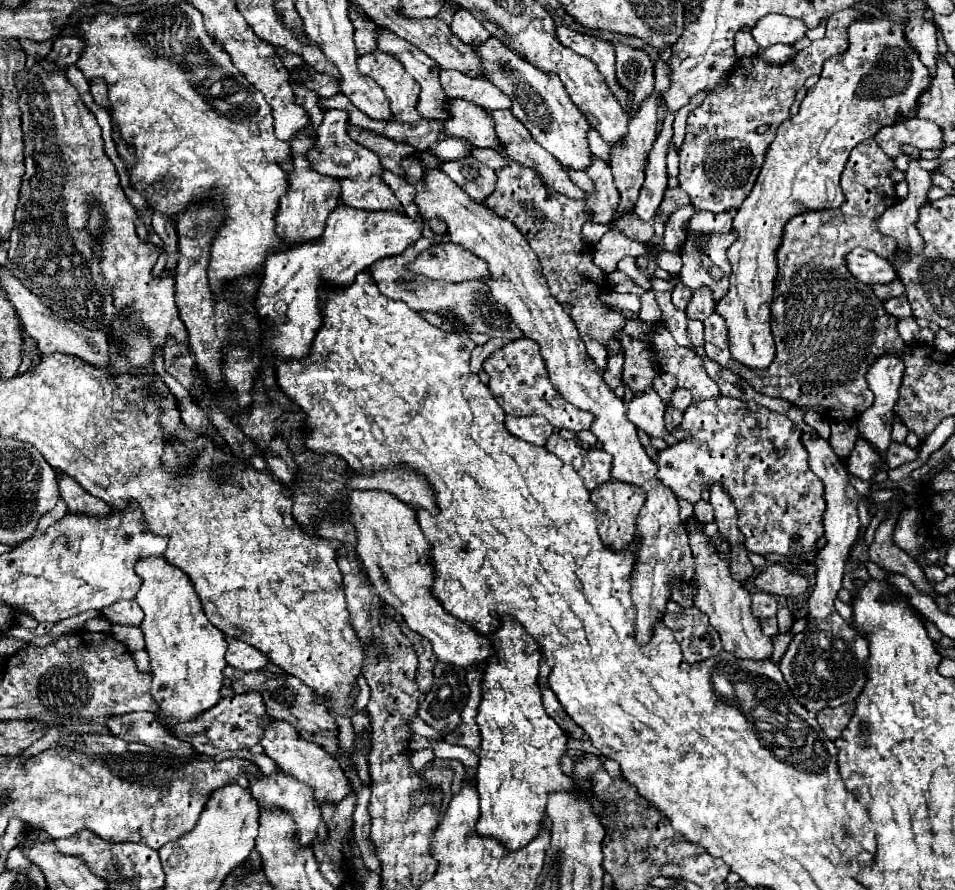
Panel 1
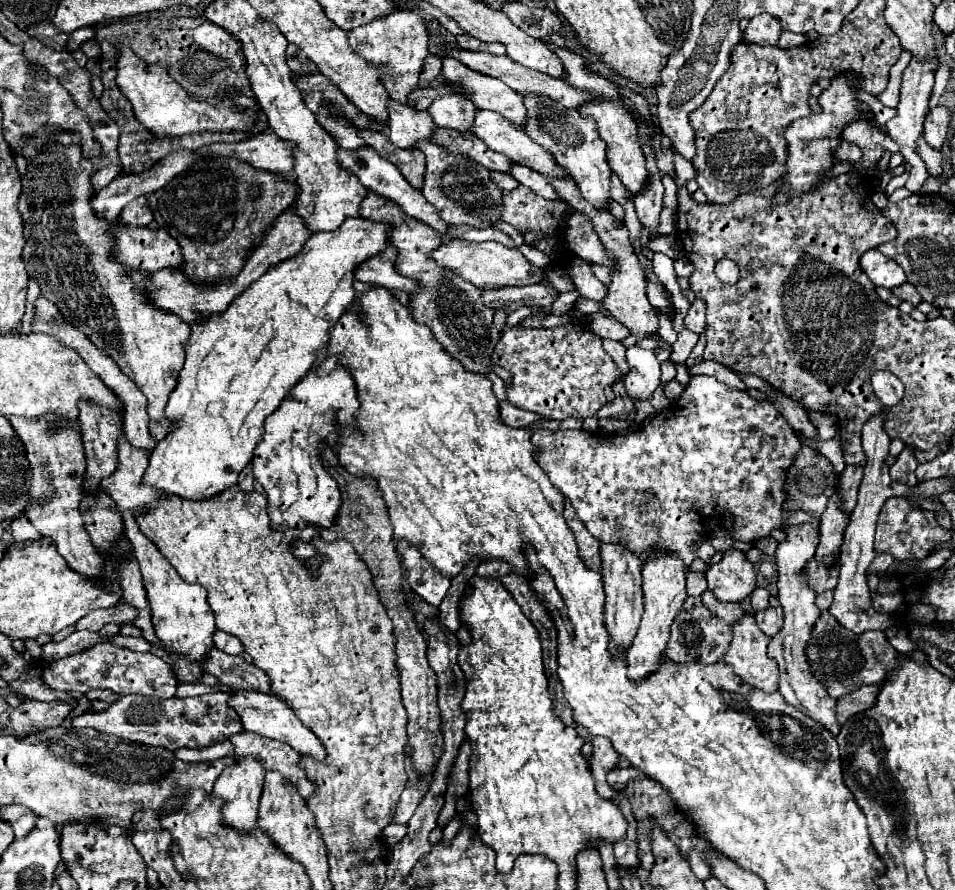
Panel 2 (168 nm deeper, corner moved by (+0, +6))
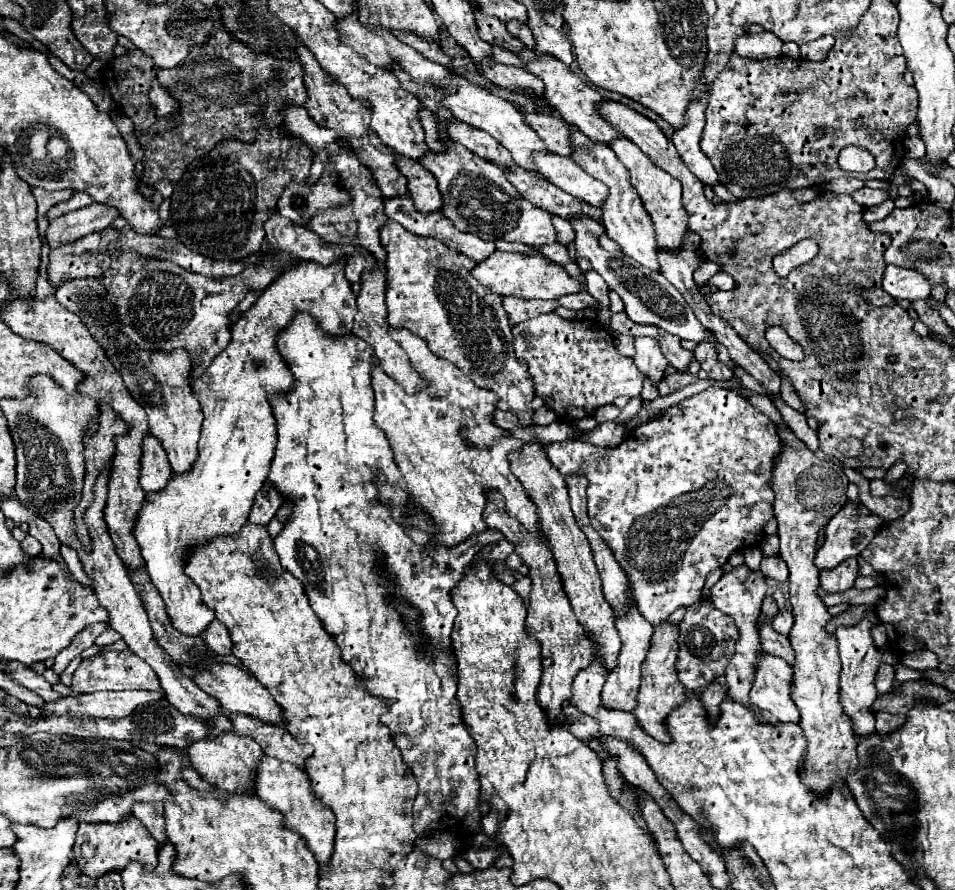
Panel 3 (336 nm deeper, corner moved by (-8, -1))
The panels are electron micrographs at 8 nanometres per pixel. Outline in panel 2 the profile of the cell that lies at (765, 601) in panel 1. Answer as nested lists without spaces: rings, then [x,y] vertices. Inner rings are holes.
[[[754,589],[752,595],[750,595],[750,601],[752,601],[752,609],[754,611],[762,611],[762,609],[768,607],[770,593],[766,589]]]

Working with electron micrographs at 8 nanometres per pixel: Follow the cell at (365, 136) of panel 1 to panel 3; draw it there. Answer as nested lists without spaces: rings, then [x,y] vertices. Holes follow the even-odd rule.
[[[396,156],[398,170],[408,178],[408,190],[414,200],[414,206],[418,212],[440,212],[442,210],[442,194],[438,190],[436,178],[432,172],[428,172],[420,162],[404,160],[402,156]]]

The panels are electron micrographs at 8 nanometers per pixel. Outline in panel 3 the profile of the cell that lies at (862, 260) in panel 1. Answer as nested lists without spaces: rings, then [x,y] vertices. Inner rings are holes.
[[[888,266],[884,280],[882,280],[882,288],[896,300],[904,298],[904,300],[924,300],[930,296],[930,282],[924,274],[920,274],[918,270],[906,270],[906,268],[898,268],[898,266]]]

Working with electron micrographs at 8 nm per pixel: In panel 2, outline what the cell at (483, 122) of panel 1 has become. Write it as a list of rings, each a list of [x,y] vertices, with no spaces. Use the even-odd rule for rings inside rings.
[[[478,109],[478,111],[476,111],[476,117],[474,117],[474,121],[472,121],[472,135],[480,137],[492,151],[504,153],[504,155],[510,157],[512,161],[516,161],[516,163],[520,163],[520,165],[528,165],[530,169],[536,169],[536,171],[542,173],[542,175],[554,175],[554,177],[564,177],[564,175],[568,175],[562,167],[556,165],[554,157],[552,157],[546,149],[542,149],[540,145],[536,145],[536,143],[524,133],[522,127],[512,125],[506,117],[502,117],[502,115],[496,113],[496,111]]]

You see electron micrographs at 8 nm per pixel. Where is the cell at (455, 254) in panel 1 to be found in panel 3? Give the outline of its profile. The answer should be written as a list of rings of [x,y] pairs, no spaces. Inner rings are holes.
[[[494,252],[492,256],[488,256],[484,262],[480,262],[472,274],[476,276],[476,280],[480,280],[480,284],[484,284],[486,288],[490,288],[492,292],[500,294],[500,296],[516,296],[516,298],[540,298],[540,300],[558,300],[560,296],[566,294],[578,294],[584,290],[584,282],[574,280],[568,276],[568,272],[564,270],[562,264],[556,264],[548,258],[540,258],[540,256],[530,256],[530,254],[512,254],[512,252]]]

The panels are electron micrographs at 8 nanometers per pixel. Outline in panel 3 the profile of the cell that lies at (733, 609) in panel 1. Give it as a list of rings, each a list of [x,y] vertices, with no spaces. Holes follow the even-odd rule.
[[[760,654],[760,668],[750,692],[750,702],[762,710],[776,714],[780,722],[800,722],[800,712],[790,698],[792,668],[776,656]]]

